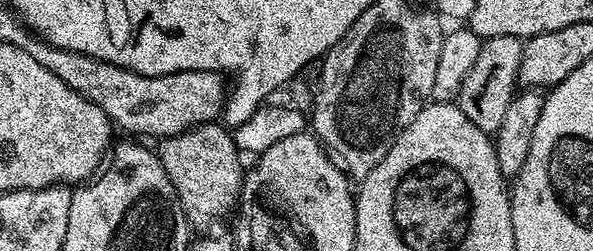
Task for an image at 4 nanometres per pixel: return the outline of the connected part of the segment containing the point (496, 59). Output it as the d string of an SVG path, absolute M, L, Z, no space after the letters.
M500 36L481 41L479 58L475 58L475 66L463 78L463 86L456 98L456 105L479 126L479 130L495 134L503 122L503 114L507 114L507 106L511 106L513 97L518 91L517 75L523 40L520 36Z

